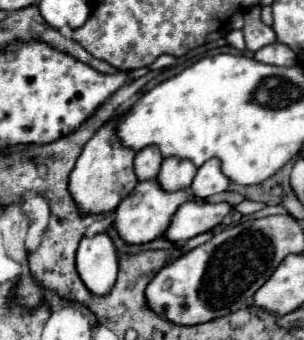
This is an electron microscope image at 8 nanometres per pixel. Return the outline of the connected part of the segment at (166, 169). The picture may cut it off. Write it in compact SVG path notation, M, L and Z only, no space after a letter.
M168 157L162 161L162 169L158 175L158 183L164 191L182 191L188 189L192 179L196 175L196 167L188 159L178 159L178 157Z

